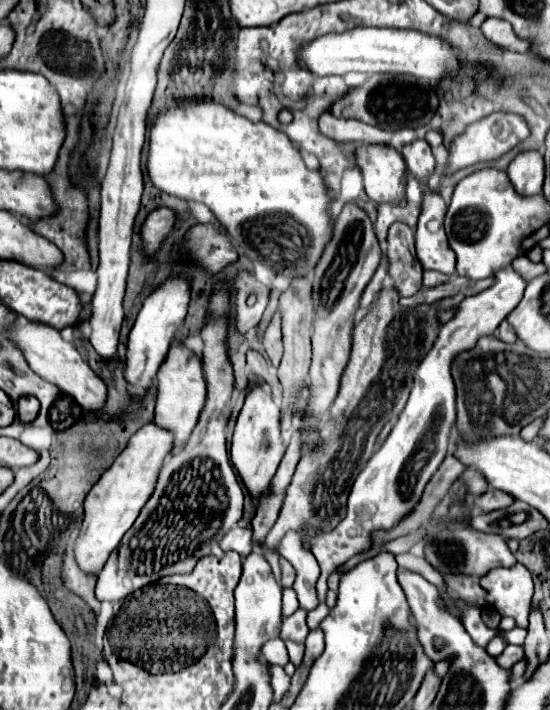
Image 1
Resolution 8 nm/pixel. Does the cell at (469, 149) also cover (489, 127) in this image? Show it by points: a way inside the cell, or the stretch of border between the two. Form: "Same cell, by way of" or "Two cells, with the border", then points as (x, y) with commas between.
Same cell, by way of (481, 140)

